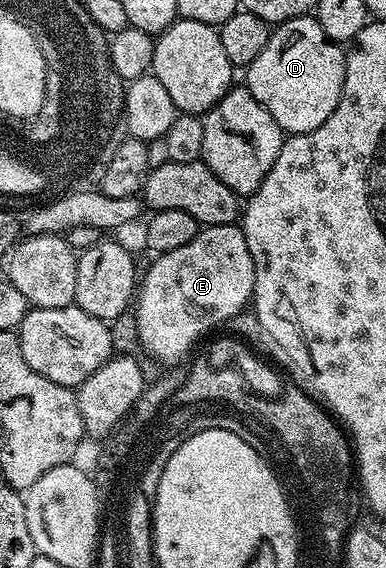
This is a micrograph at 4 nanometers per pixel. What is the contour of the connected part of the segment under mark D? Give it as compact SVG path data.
M316 16L292 17L270 32L267 47L244 70L244 84L286 134L315 131L335 111L343 91L346 50L319 27Z

